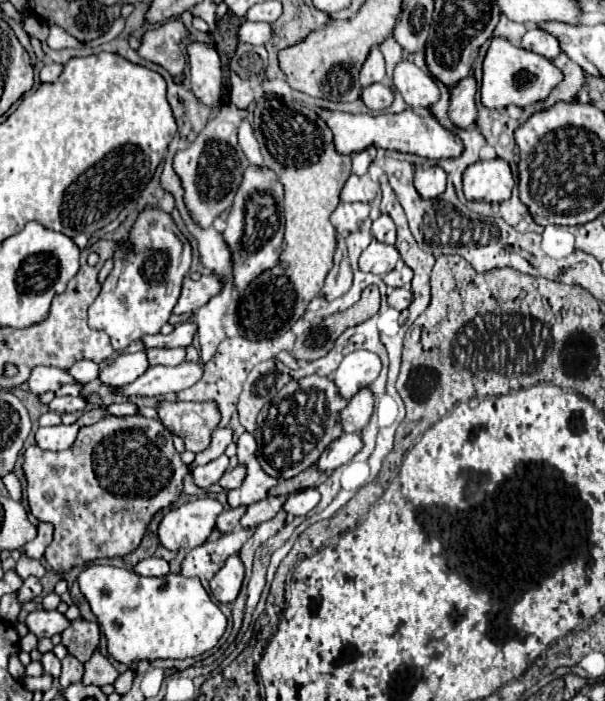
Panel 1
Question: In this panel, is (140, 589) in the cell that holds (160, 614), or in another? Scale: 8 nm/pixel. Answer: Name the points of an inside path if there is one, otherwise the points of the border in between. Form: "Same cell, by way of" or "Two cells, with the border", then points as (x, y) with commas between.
Same cell, by way of (145, 607)

